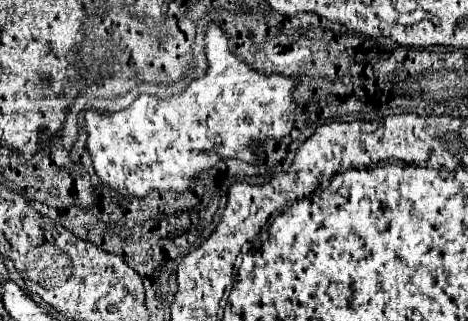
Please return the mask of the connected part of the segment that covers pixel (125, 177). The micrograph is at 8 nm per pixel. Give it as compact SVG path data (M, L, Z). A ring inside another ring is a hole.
M218 21L206 27L204 51L208 59L204 77L190 81L180 95L160 99L142 93L128 109L118 113L86 111L86 151L102 183L138 199L150 191L164 189L186 193L194 189L200 173L210 171L216 161L240 159L258 165L256 145L266 139L280 141L292 131L296 121L296 101L292 95L300 85L296 75L264 75L254 71L230 51L230 37Z

